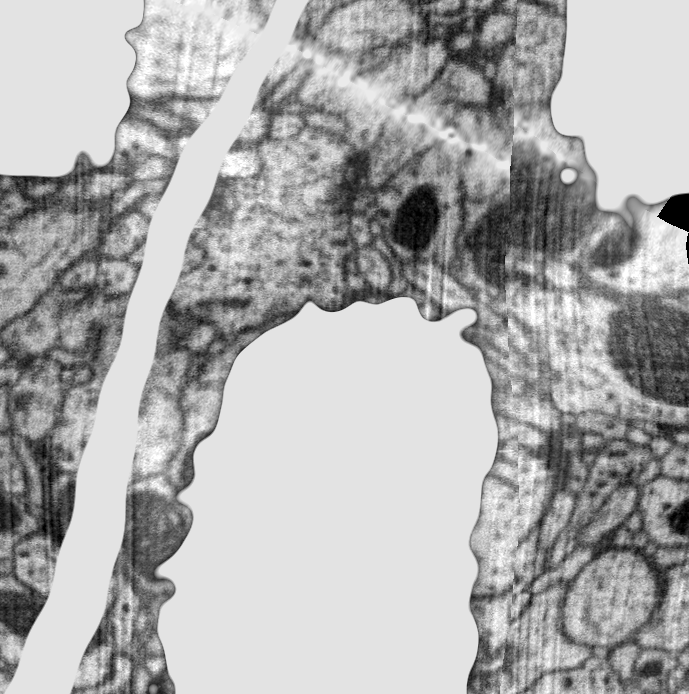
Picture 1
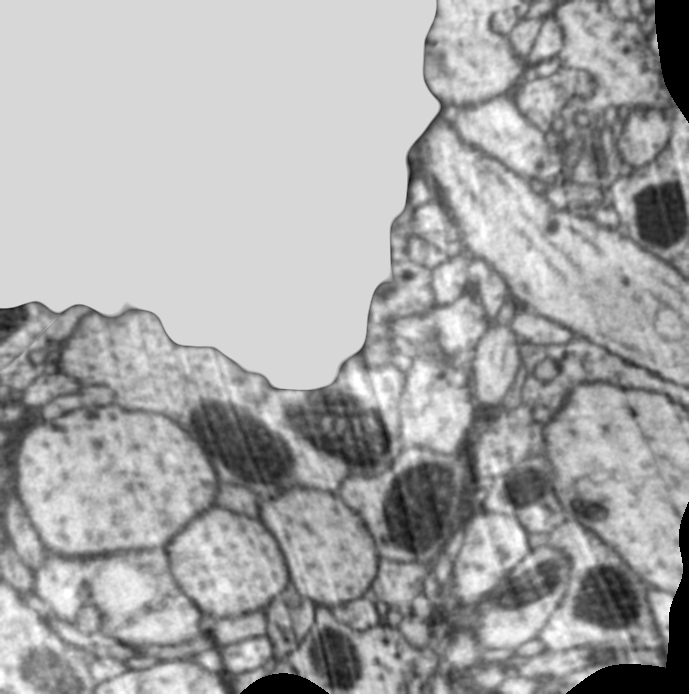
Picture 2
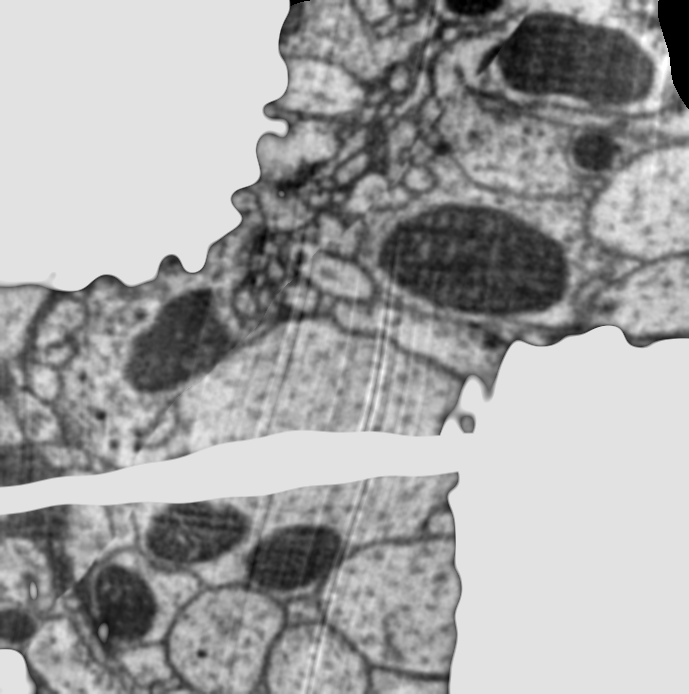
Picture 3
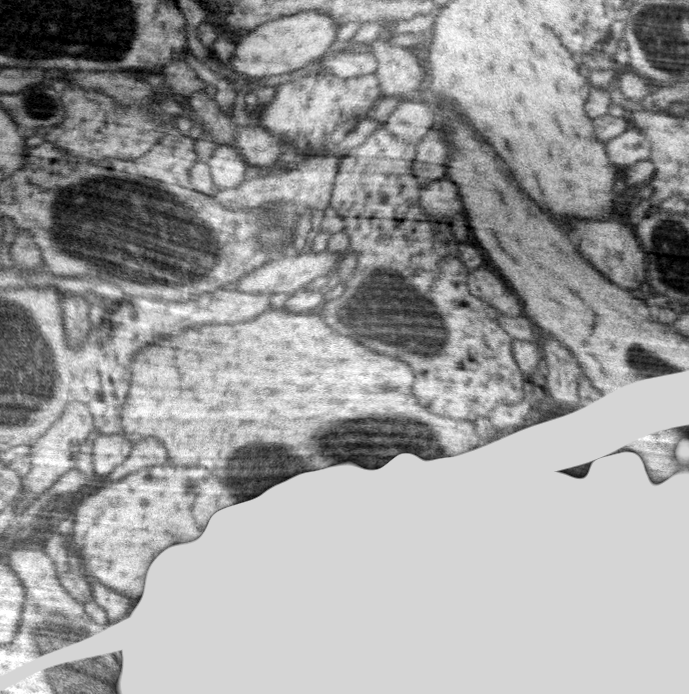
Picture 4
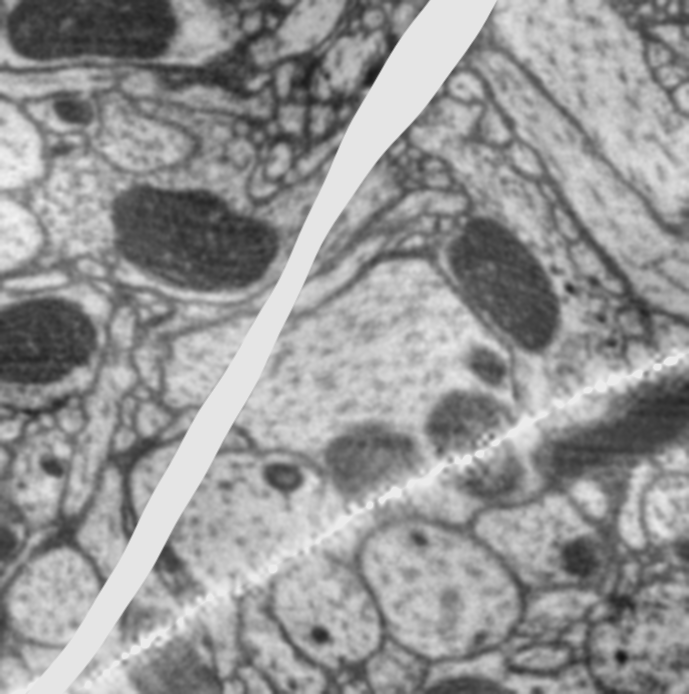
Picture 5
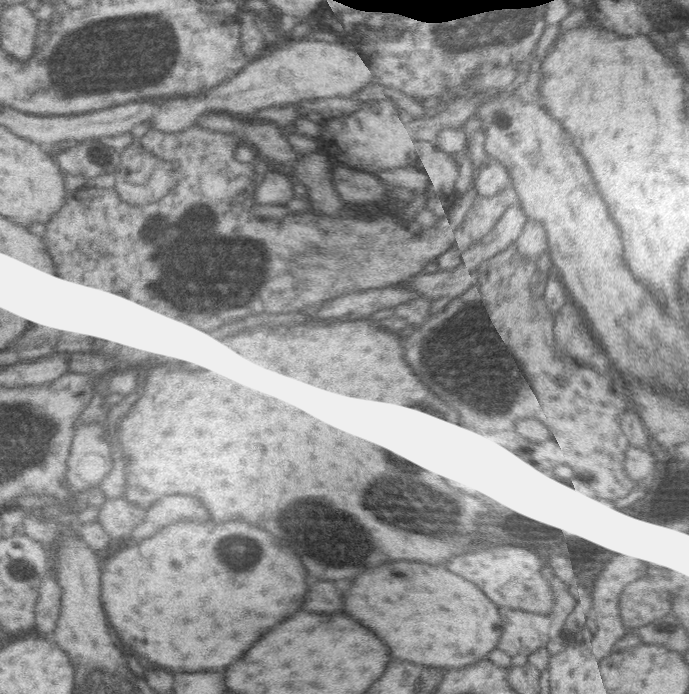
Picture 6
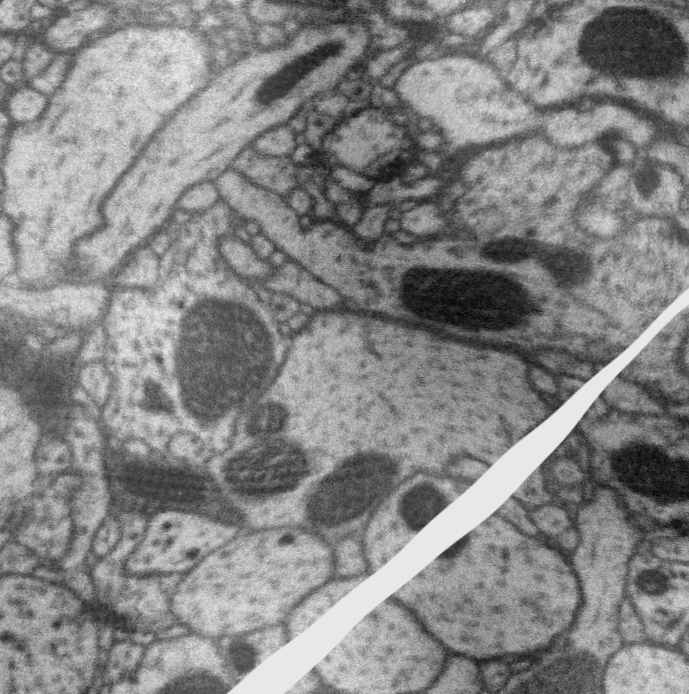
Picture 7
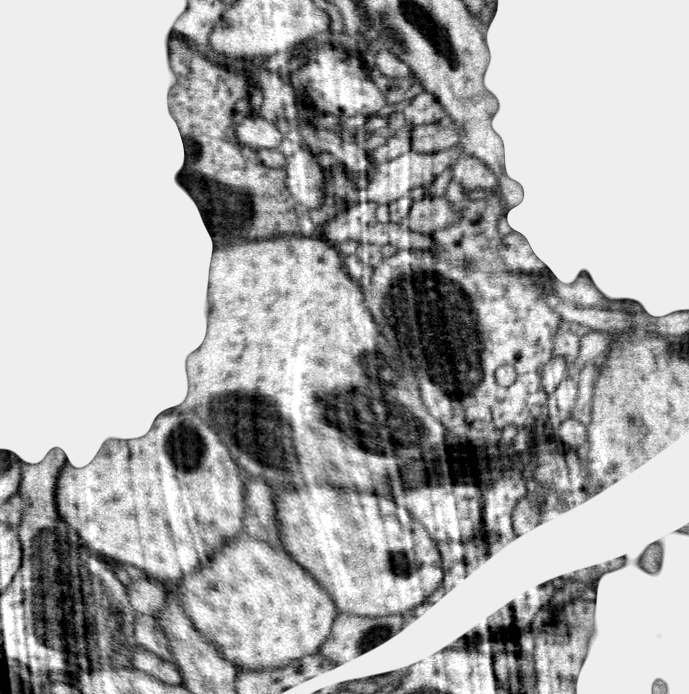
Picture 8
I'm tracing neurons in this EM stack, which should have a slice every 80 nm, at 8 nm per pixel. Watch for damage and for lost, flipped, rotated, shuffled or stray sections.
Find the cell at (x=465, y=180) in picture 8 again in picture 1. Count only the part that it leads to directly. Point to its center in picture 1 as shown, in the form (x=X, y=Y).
(x=237, y=165)

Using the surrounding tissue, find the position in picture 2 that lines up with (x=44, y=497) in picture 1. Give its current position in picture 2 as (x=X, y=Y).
(x=477, y=474)

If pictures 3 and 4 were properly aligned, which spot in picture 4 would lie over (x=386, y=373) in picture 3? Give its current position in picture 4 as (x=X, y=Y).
(x=206, y=353)

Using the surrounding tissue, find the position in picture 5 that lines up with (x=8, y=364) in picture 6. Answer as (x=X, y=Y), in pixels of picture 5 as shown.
(x=27, y=270)

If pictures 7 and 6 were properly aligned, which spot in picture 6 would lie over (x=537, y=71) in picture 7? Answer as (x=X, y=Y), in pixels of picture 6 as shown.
(x=215, y=62)

